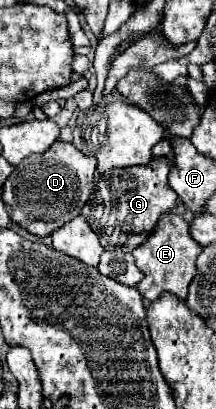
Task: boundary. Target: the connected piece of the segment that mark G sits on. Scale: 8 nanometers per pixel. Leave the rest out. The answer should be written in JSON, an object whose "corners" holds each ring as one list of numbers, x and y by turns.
{"corners":[[153,158,147,166,129,166,97,174,93,194,89,196,89,202,83,206,81,214,89,222,91,230,101,238,103,246,121,246,129,236,137,234,147,238,155,230,161,214,175,208,177,194,173,194,171,186,167,184,171,164,173,162,167,158]]}

